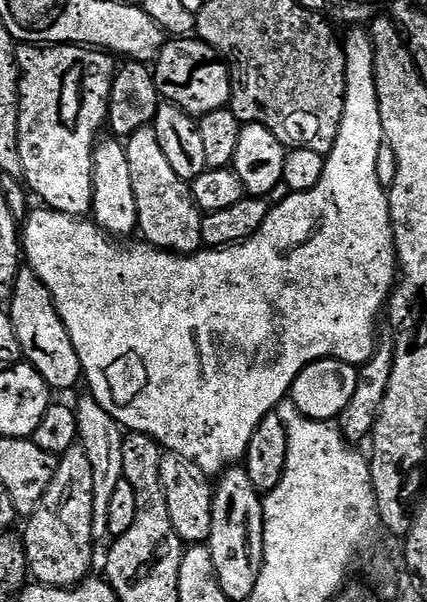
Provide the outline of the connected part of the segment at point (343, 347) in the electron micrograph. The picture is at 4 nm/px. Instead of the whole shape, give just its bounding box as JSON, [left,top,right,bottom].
[23,26,399,477]

